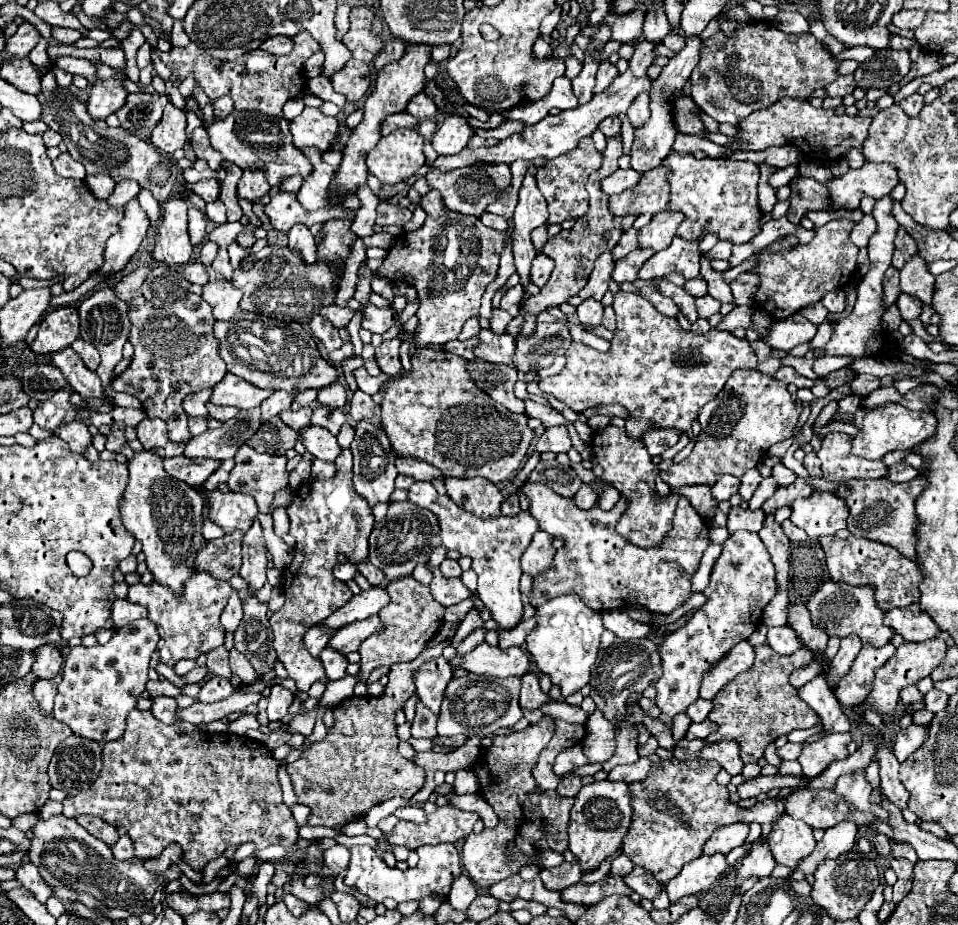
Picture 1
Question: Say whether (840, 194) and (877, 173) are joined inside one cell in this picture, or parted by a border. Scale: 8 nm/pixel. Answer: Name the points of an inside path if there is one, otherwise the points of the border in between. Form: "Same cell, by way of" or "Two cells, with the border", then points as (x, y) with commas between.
Same cell, by way of (860, 186)

